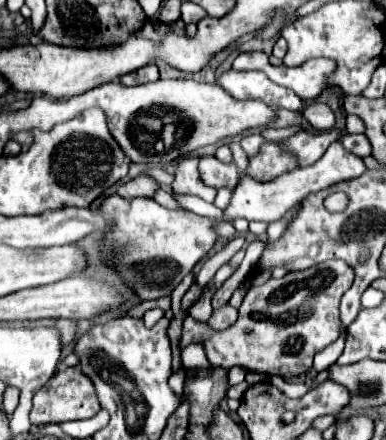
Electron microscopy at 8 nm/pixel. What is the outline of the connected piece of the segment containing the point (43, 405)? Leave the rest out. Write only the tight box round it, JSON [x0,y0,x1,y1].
[31,368,99,424]

